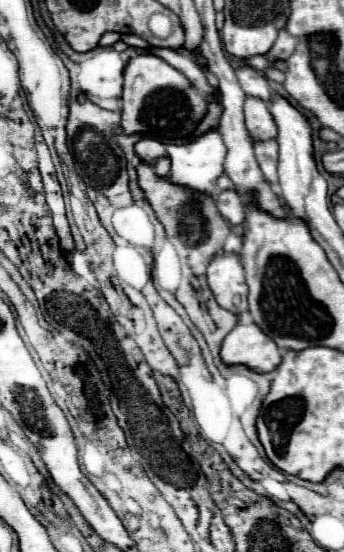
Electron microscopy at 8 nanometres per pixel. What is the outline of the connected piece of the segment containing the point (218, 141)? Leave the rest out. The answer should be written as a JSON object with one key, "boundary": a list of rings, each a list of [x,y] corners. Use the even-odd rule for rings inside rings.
{"boundary":[[[210,131],[188,145],[178,145],[178,147],[170,145],[166,151],[170,157],[168,181],[172,185],[180,185],[180,187],[186,187],[190,191],[204,193],[204,195],[214,195],[216,179],[224,173],[224,157],[226,157],[226,145],[224,145],[218,131]]]}

